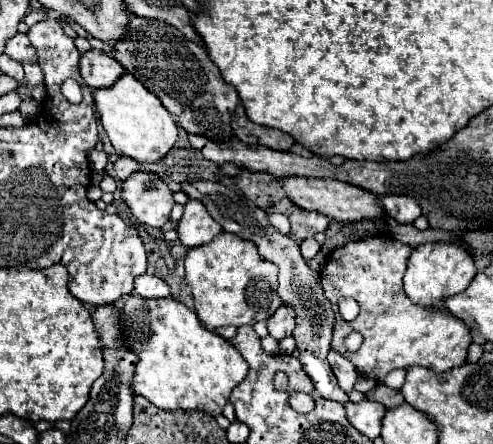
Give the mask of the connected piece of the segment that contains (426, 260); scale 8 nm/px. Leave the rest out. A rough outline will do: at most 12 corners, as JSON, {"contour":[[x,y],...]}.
{"contour":[[426,242],[408,256],[404,290],[442,306],[476,276],[462,246]]}

